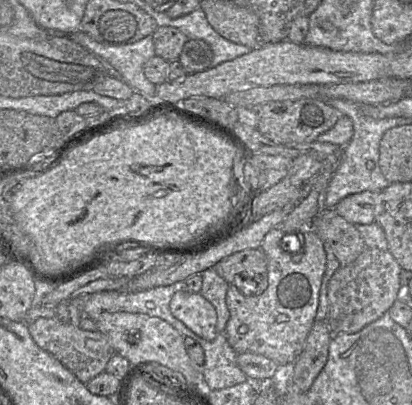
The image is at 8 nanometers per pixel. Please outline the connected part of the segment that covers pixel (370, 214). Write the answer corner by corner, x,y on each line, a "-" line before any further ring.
364,191
343,198
333,209
353,225
375,223
378,192

